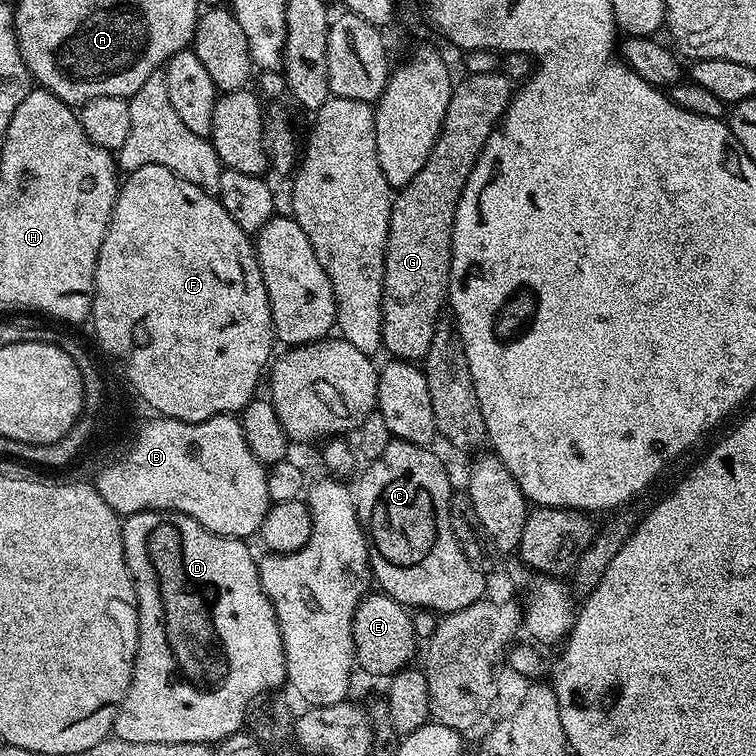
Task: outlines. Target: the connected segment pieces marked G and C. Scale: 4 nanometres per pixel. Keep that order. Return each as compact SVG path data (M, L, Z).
M489 70L486 74L468 74L465 80L452 89L450 106L446 106L446 118L442 122L442 130L430 150L430 158L426 158L426 166L410 178L410 182L395 193L388 227L388 251L384 254L384 289L382 290L382 348L389 357L411 362L423 361L430 350L430 341L434 339L436 324L442 318L448 298L450 282L450 262L452 261L452 231L454 230L454 214L458 210L458 198L462 198L462 190L466 186L466 178L470 178L470 170L474 170L474 162L478 162L478 154L486 146L486 142L496 131L504 111L508 109L508 101L514 95L514 84L511 84L502 73Z
M392 439L382 450L377 460L367 465L368 469L360 476L360 481L354 484L354 499L356 501L356 517L360 519L360 527L363 528L365 536L368 537L368 567L373 581L378 583L379 591L384 595L394 598L409 610L427 610L435 614L447 614L457 612L474 602L485 599L485 573L469 562L466 554L462 554L462 546L458 546L458 538L454 538L454 530L450 530L450 498L454 489L446 478L446 470L442 470L442 462L432 453L431 447L411 444L408 441Z

